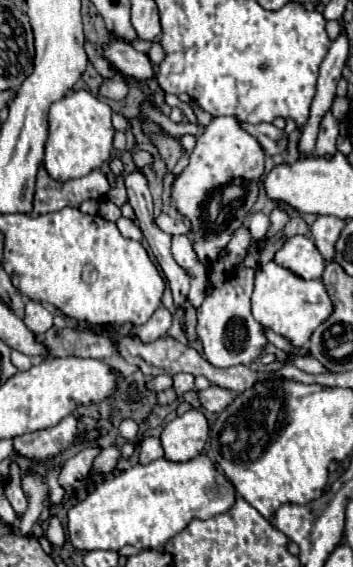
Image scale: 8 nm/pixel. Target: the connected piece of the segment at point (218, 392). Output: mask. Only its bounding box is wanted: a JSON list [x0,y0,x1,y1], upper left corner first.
[196,385,232,413]

